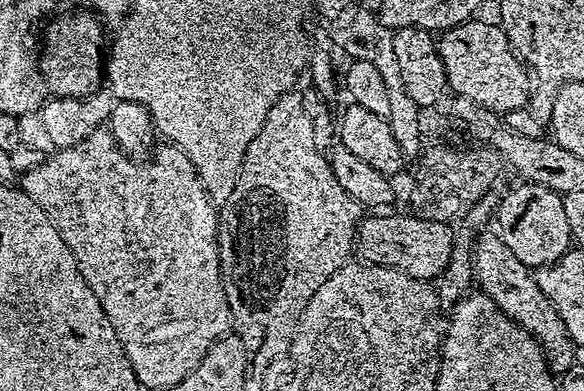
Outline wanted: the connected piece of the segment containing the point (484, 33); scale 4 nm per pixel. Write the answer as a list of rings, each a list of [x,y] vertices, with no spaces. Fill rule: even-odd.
[[[480,18],[454,24],[438,37],[437,51],[447,75],[446,87],[456,96],[464,96],[489,111],[510,114],[522,109],[529,96],[531,78],[522,60],[516,56],[498,23],[486,24]]]

